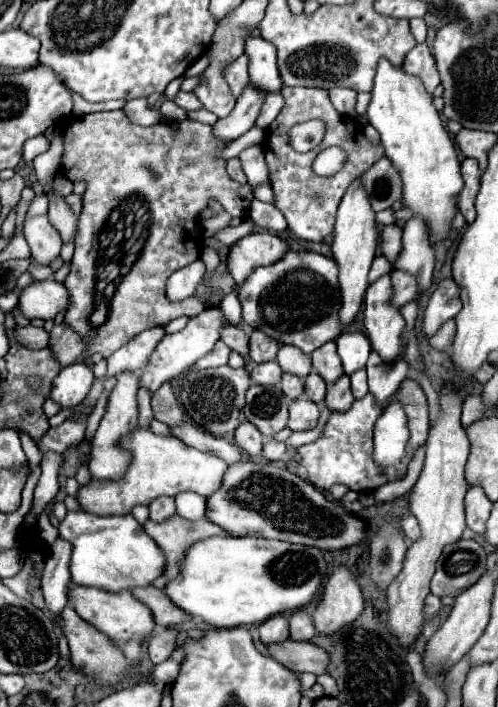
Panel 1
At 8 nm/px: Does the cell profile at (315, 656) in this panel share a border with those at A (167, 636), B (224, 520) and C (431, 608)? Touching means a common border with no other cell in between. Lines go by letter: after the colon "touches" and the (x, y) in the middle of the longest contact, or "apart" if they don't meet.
A: apart
B: apart
C: apart

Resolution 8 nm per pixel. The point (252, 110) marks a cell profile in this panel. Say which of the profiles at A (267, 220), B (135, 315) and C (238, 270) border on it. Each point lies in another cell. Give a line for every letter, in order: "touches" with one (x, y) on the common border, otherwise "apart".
A: apart
B: touches (219, 137)
C: apart

